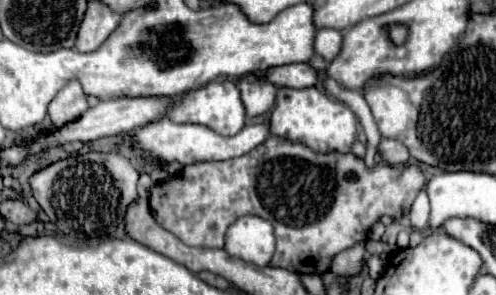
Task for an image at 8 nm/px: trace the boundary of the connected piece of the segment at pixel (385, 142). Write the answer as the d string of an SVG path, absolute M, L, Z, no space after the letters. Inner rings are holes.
M389 138L381 140L379 152L387 164L405 164L411 158L405 144L401 144L399 140L389 140Z

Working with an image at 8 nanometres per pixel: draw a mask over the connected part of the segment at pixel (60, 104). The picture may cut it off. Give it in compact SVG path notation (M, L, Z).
M69 80L69 84L65 84L65 88L61 88L61 92L49 102L47 114L55 126L63 126L79 118L87 108L89 106L79 80Z

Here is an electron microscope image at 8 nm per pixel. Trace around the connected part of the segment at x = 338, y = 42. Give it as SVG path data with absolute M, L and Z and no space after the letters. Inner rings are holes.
M321 28L315 36L315 52L329 64L337 58L343 46L343 32L335 28Z

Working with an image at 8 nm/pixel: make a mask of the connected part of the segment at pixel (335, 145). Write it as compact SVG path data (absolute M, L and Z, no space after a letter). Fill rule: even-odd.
M279 88L277 102L271 114L271 132L293 142L303 142L317 152L349 152L357 132L357 116L341 102L335 102L319 88Z

